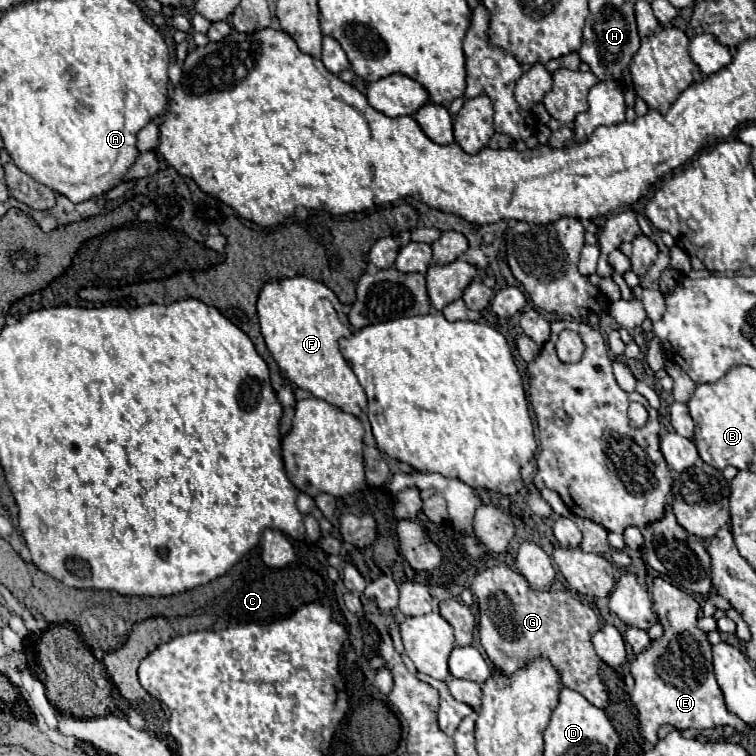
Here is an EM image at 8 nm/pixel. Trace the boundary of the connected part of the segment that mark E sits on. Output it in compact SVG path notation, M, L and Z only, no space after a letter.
M654 578L652 600L654 610L658 612L658 618L664 626L664 638L652 642L650 648L632 662L632 676L636 686L630 694L630 700L638 710L638 728L642 736L650 744L656 744L656 732L664 724L696 730L728 724L736 732L742 732L746 724L728 712L712 670L712 646L706 640L706 632L696 626L700 614L698 602L662 578Z

